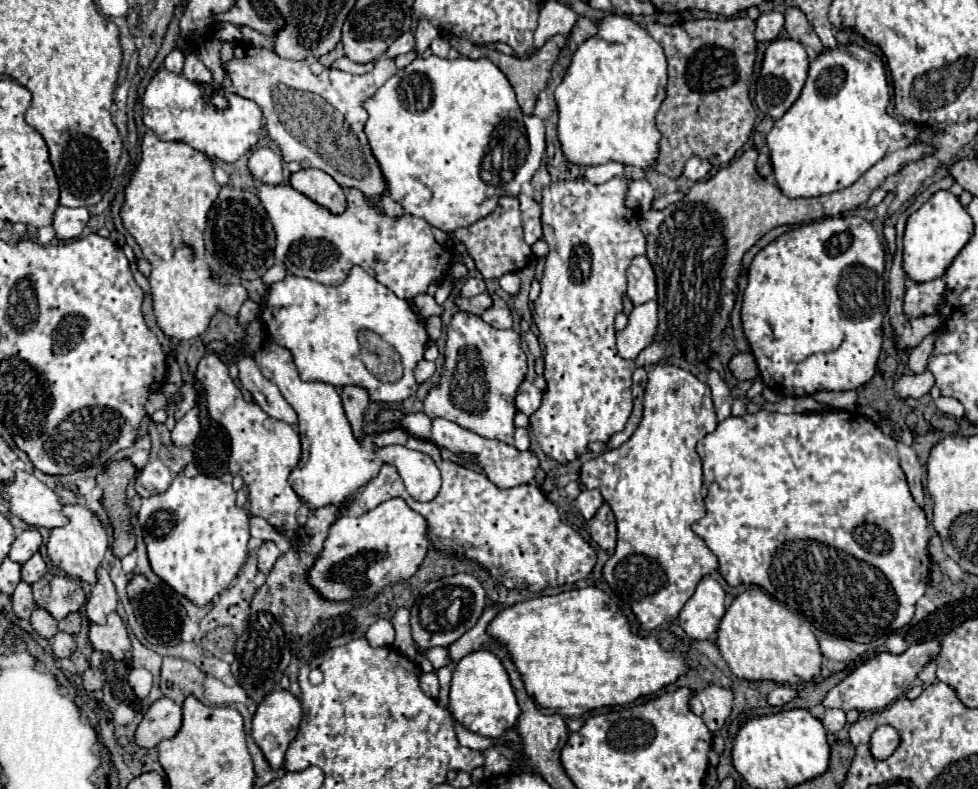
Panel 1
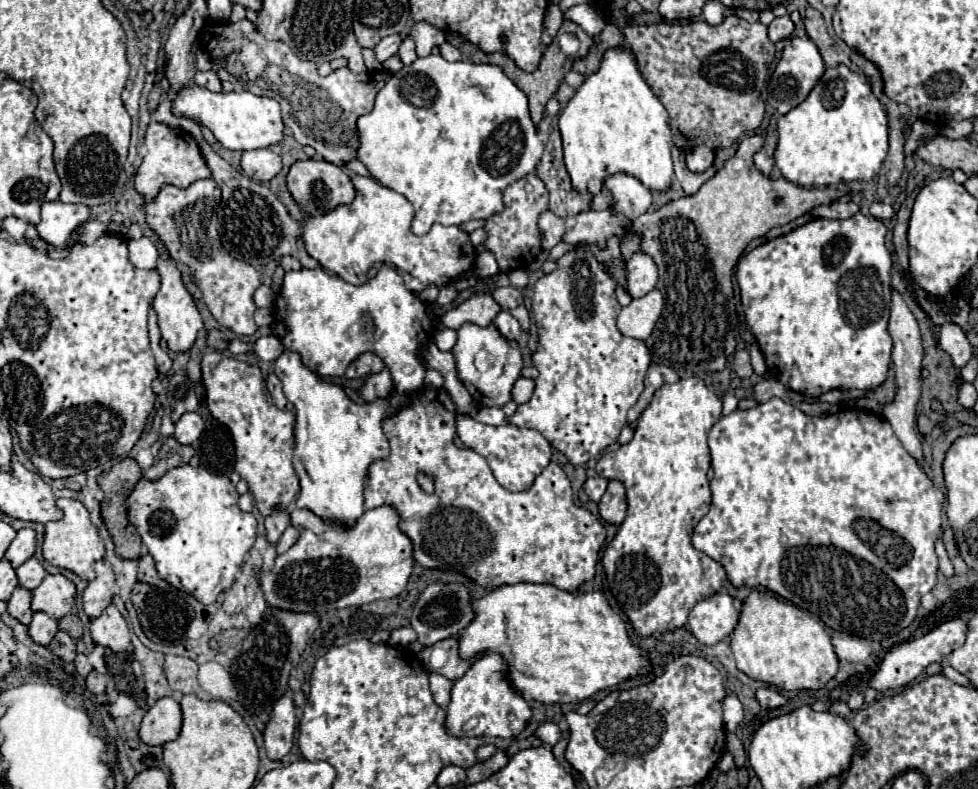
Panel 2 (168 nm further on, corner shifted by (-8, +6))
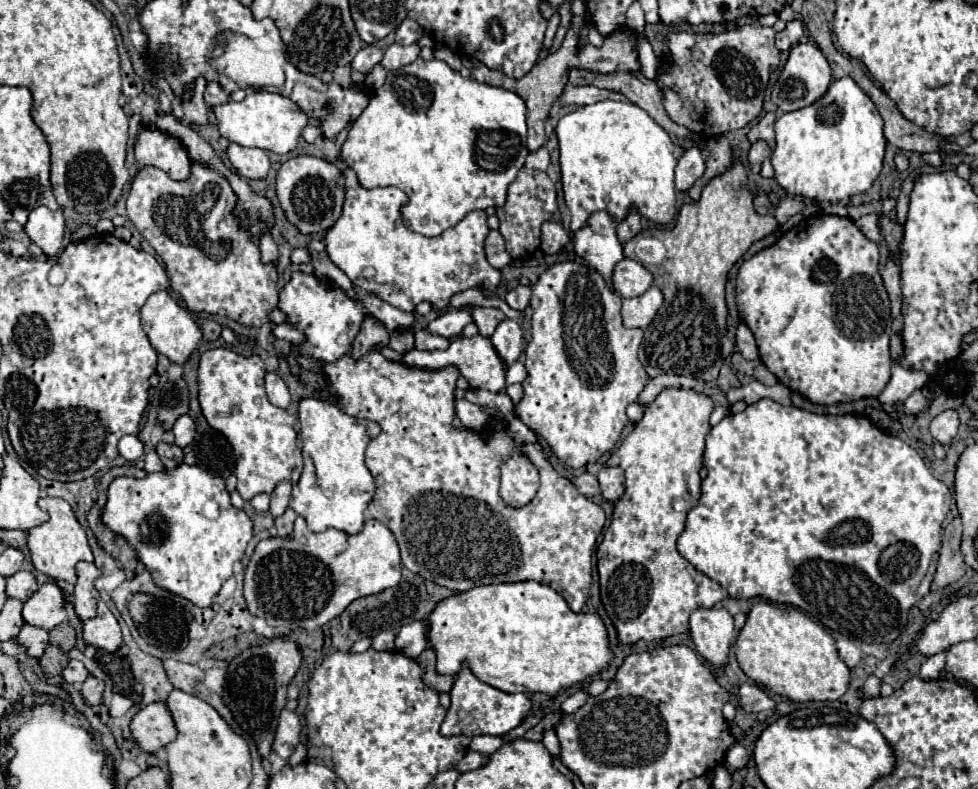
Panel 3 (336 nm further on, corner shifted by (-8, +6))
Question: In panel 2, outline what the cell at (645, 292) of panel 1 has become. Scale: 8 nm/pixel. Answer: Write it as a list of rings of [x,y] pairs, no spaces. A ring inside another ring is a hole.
[[[636,251],[628,261],[626,261],[626,283],[628,283],[628,293],[636,297],[644,297],[656,287],[658,281],[658,269],[652,257],[648,257],[642,251]]]

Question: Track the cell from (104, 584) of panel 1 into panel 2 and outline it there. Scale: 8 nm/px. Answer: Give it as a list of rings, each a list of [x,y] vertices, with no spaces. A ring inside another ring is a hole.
[[[106,559],[96,561],[94,565],[96,569],[96,579],[92,579],[84,593],[82,593],[82,601],[84,601],[84,613],[94,619],[100,617],[106,609],[106,605],[112,603],[112,591],[114,591],[114,573],[112,567]]]

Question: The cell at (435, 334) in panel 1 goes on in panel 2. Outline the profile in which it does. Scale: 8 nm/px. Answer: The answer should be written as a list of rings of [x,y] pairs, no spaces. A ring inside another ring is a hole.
[[[478,293],[464,303],[460,303],[456,309],[444,313],[442,325],[450,329],[460,329],[464,323],[474,323],[478,327],[492,325],[494,317],[500,313],[500,305],[492,299],[490,293]]]

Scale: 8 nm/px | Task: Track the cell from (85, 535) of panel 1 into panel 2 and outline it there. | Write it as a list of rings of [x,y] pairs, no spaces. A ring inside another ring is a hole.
[[[56,499],[56,507],[64,511],[64,517],[60,521],[52,521],[44,525],[42,555],[50,565],[68,569],[84,581],[92,581],[92,577],[96,577],[94,563],[104,557],[104,545],[96,533],[96,527],[90,521],[90,513],[80,501],[74,499]]]

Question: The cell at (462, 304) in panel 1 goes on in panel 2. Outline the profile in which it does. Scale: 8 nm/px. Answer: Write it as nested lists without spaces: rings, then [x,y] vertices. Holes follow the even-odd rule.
[[[496,287],[496,303],[504,309],[514,309],[524,303],[524,295],[516,287]]]

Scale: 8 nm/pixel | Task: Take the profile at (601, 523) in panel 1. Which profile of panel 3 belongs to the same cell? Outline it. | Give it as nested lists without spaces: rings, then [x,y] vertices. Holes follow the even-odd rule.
[[[606,467],[606,469],[602,469],[598,473],[598,481],[600,481],[602,497],[608,503],[620,501],[620,497],[624,495],[624,471],[620,467]]]

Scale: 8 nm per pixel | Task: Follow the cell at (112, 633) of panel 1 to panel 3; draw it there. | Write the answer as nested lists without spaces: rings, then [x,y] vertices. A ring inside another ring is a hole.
[[[98,601],[98,615],[84,621],[84,641],[110,653],[122,645],[120,625],[104,601]]]

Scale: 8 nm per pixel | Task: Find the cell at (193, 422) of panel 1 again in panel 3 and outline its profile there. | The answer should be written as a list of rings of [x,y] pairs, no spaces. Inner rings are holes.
[[[184,415],[184,417],[178,417],[172,431],[176,435],[176,445],[186,447],[186,445],[192,443],[192,439],[196,435],[196,423],[194,423],[194,419],[190,415]]]

